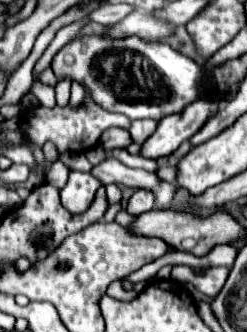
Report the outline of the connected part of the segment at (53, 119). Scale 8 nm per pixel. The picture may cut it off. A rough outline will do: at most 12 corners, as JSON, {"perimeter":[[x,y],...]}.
{"perimeter":[[90,96],[78,108],[29,108],[26,136],[58,152],[90,150],[104,130],[130,128]]}

